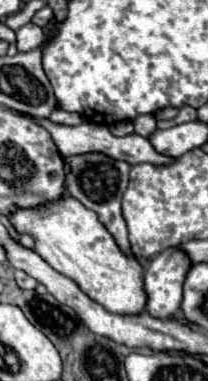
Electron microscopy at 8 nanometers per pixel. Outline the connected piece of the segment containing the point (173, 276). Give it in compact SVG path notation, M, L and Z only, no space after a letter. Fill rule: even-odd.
M169 247L149 261L145 269L149 315L157 319L169 319L179 311L183 299L183 281L191 265L191 259L179 247Z

